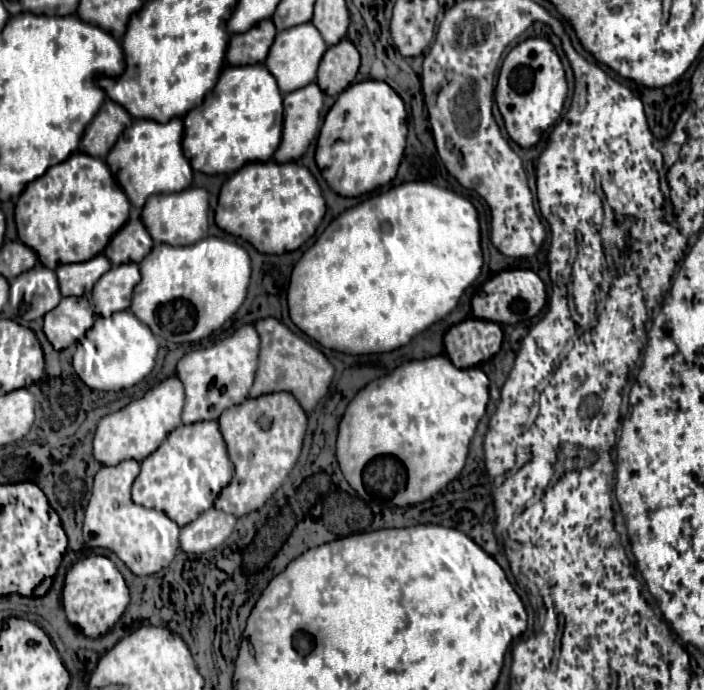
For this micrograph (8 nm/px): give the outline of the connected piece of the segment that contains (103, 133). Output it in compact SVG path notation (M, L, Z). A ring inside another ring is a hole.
M106 100L96 118L84 130L84 136L80 140L80 152L104 160L108 156L108 150L114 146L116 138L124 130L126 122L132 122L130 114L120 104Z

